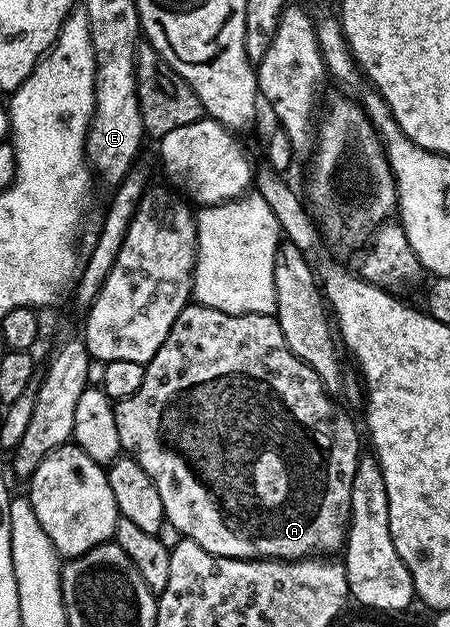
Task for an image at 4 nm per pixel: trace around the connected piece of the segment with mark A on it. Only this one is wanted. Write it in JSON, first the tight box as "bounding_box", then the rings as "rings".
{"bounding_box":[115,302,361,560],"rings":[[[188,302],[177,314],[161,350],[145,366],[145,382],[141,390],[115,404],[117,434],[121,434],[121,449],[139,463],[141,470],[153,478],[157,494],[161,494],[161,506],[166,523],[180,533],[180,537],[197,542],[209,554],[237,558],[238,560],[302,560],[320,554],[335,554],[347,543],[347,527],[351,524],[351,495],[353,474],[357,474],[357,462],[361,455],[359,432],[355,424],[334,404],[332,393],[325,390],[321,378],[297,354],[287,349],[281,326],[274,315],[266,312],[250,312],[230,316],[221,310],[207,308],[203,304]]]}

